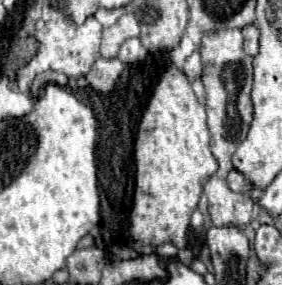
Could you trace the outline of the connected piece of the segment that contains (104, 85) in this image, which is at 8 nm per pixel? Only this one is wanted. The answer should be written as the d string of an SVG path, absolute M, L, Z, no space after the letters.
M99 56L91 68L91 72L87 74L87 82L99 90L99 92L109 92L113 90L117 78L121 76L125 64L119 58L103 58Z

